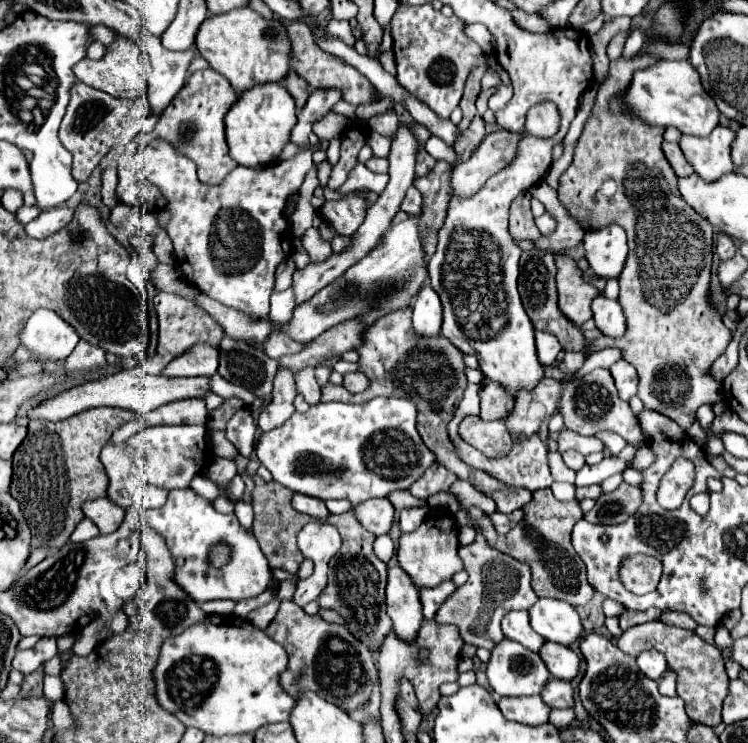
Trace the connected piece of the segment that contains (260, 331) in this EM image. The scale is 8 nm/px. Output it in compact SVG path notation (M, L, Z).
M200 294L196 298L196 304L200 308L204 308L216 322L220 322L220 326L224 328L224 332L230 336L230 338L236 338L236 340L248 340L248 338L254 338L260 346L264 344L266 336L272 332L272 324L268 320L258 320L258 322L250 322L246 320L246 316L234 308L226 308L222 306L220 302L216 300L210 300L208 296Z

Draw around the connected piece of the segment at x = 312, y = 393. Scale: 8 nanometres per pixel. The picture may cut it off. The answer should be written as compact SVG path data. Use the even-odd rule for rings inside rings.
M302 368L302 372L294 374L294 382L296 382L296 390L304 396L304 400L308 404L318 404L320 402L320 386L316 382L314 376L314 368Z

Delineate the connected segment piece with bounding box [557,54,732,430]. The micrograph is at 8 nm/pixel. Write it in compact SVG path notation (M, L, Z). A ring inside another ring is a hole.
M642 54L642 56L638 56L636 60L630 60L630 62L628 62L628 60L614 60L614 62L610 62L608 78L606 78L604 84L600 84L600 88L598 88L598 98L596 98L596 104L594 104L594 108L592 108L592 116L590 116L590 120L586 122L584 132L582 132L578 144L576 144L574 160L572 160L570 168L560 176L560 186L558 186L557 193L560 204L570 212L570 216L574 216L578 222L582 222L582 228L586 228L586 232L588 232L588 230L598 230L598 228L604 228L604 226L610 226L610 224L620 224L620 226L626 230L626 234L628 234L630 256L628 256L626 266L624 266L624 270L622 270L622 274L620 274L620 278L618 278L618 280L620 280L620 298L618 298L618 302L620 302L620 306L622 306L622 310L624 310L624 316L626 316L626 320L628 320L628 330L626 330L626 334L624 334L622 338L616 338L616 340L614 340L614 338L608 338L608 336L600 336L598 340L594 340L594 342L590 344L588 354L592 354L592 352L596 352L596 350L602 350L602 348L608 348L608 346L620 348L620 350L624 352L624 358L638 370L638 376L640 376L638 398L644 402L644 406L650 408L650 410L654 410L654 412L660 412L660 414L668 416L668 418L674 420L682 430L688 430L688 428L694 424L694 420L696 420L694 414L696 414L696 410L698 410L702 404L712 404L712 402L720 402L720 400L722 400L722 384L716 382L716 380L710 376L708 370L710 370L712 362L714 362L720 354L724 354L726 346L728 346L730 340L732 340L732 332L722 324L720 314L718 314L718 312L708 304L708 300L706 300L706 296L708 296L708 284L710 284L710 266L712 266L712 226L710 226L710 222L708 222L706 218L698 216L698 212L694 212L694 208L690 208L690 204L686 204L686 200L682 200L682 196L678 196L678 176L676 176L674 170L670 168L670 162L666 160L666 156L664 156L664 152L662 152L662 148L660 148L660 144L662 144L662 134L664 134L666 128L642 124L642 120L638 120L636 116L614 114L614 112L610 110L612 100L624 96L626 86L630 86L632 74L634 74L636 70L648 68L650 64L656 64L658 60L662 60L662 58L650 56L650 54ZM606 180L614 180L614 182L618 184L618 190L616 190L612 196L608 196L608 198L602 196L602 192L600 192L600 188L602 188L602 184L604 184Z

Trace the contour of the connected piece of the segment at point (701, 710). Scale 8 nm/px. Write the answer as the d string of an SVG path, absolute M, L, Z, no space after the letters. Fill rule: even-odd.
M654 620L654 622L646 622L646 624L628 628L618 638L618 648L634 658L644 650L662 652L666 656L668 668L676 674L678 696L686 702L688 716L706 726L718 726L722 722L720 704L728 696L728 676L724 670L724 660L722 660L722 654L718 652L718 648L714 648L712 644L706 644L696 632ZM714 700L718 700L718 706L710 706Z

